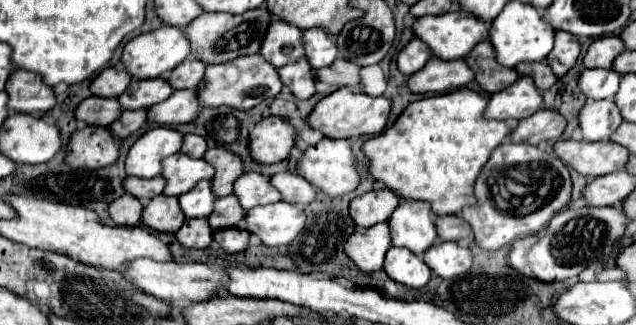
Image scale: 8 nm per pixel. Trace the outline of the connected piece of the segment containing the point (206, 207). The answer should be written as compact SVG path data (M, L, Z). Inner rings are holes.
M198 181L188 193L178 197L180 209L188 219L208 217L208 213L212 213L214 199L216 197L210 191L210 181Z

